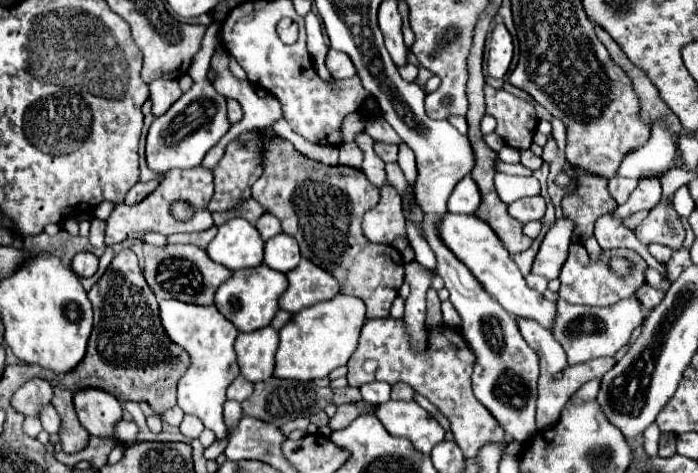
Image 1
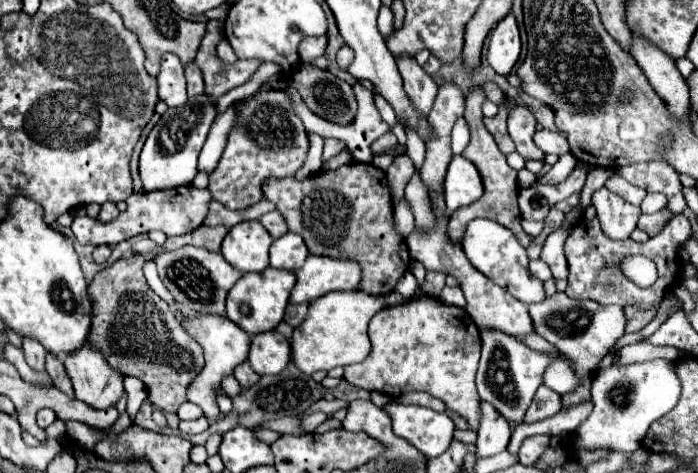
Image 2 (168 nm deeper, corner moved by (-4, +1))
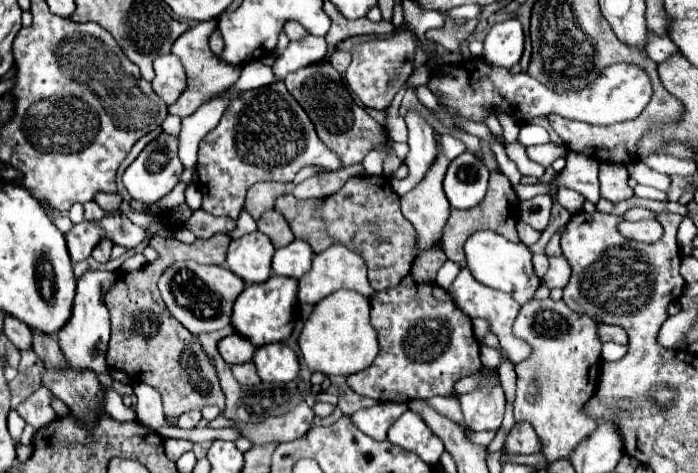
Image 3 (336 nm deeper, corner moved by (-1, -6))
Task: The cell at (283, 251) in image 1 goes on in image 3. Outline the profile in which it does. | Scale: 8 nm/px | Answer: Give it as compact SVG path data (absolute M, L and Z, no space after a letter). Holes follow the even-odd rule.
M291 241L287 247L281 247L273 255L273 271L275 275L295 277L299 279L305 271L309 271L313 259L313 251L305 241Z

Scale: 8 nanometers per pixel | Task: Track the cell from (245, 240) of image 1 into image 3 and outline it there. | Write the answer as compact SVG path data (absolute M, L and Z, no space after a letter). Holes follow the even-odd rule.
M261 231L233 239L227 249L227 267L245 283L261 283L271 277L273 243Z

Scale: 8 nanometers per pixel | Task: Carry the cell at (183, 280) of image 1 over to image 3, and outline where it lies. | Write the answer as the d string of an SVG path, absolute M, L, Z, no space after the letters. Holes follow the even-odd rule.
M179 261L167 267L159 279L159 291L175 319L183 323L193 335L201 331L217 331L231 323L231 307L237 295L245 289L245 281L223 265L201 265L193 261Z

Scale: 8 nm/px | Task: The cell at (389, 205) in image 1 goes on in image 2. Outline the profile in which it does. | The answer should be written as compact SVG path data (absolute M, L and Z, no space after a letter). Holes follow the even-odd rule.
M394 160L388 170L388 184L390 184L390 192L392 192L392 200L394 204L404 196L404 188L410 180L410 176L414 174L414 164L412 160Z

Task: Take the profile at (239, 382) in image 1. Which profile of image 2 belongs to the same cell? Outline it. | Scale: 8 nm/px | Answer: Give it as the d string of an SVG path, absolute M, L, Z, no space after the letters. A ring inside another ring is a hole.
M240 364L238 368L234 368L234 376L240 382L242 388L250 388L252 384L256 384L256 380L260 380L260 376L250 368L250 364Z

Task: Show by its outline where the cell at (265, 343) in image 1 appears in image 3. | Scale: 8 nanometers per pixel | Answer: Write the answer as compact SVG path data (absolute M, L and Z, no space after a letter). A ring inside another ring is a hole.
M283 343L261 345L255 349L253 359L257 367L257 375L263 381L291 381L299 371L297 355Z

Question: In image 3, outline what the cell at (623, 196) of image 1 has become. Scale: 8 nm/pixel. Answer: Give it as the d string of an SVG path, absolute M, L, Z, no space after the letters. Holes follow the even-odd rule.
M601 163L599 167L599 183L601 183L601 197L619 203L633 197L631 187L627 185L629 173L625 167L617 163Z

